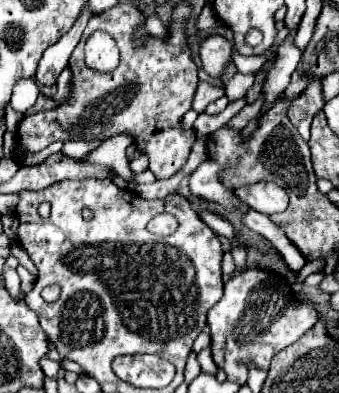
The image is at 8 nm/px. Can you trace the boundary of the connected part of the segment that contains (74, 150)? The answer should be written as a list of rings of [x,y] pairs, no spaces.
[[[94,138],[96,144],[88,144],[88,140],[68,140],[62,148],[62,154],[72,156],[72,158],[82,158],[88,156],[92,150],[96,150],[98,146],[104,144],[104,138]]]

